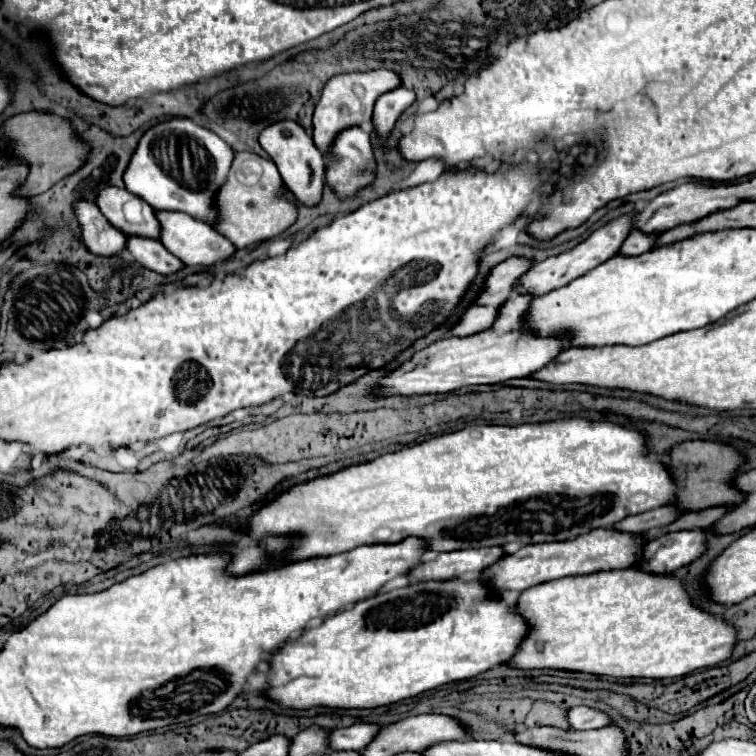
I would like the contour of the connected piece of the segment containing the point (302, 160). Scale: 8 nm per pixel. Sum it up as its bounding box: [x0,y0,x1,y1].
[258,120,324,206]

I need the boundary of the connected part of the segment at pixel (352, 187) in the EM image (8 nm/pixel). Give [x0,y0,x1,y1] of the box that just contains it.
[326,126,374,198]

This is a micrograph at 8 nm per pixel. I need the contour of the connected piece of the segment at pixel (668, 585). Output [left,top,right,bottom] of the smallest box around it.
[506,568,738,680]

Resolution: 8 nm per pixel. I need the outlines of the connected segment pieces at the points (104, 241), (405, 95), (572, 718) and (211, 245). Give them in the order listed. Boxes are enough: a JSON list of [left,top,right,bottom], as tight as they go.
[[72,200,126,256],[372,88,416,138],[566,706,608,730],[156,212,234,266]]

